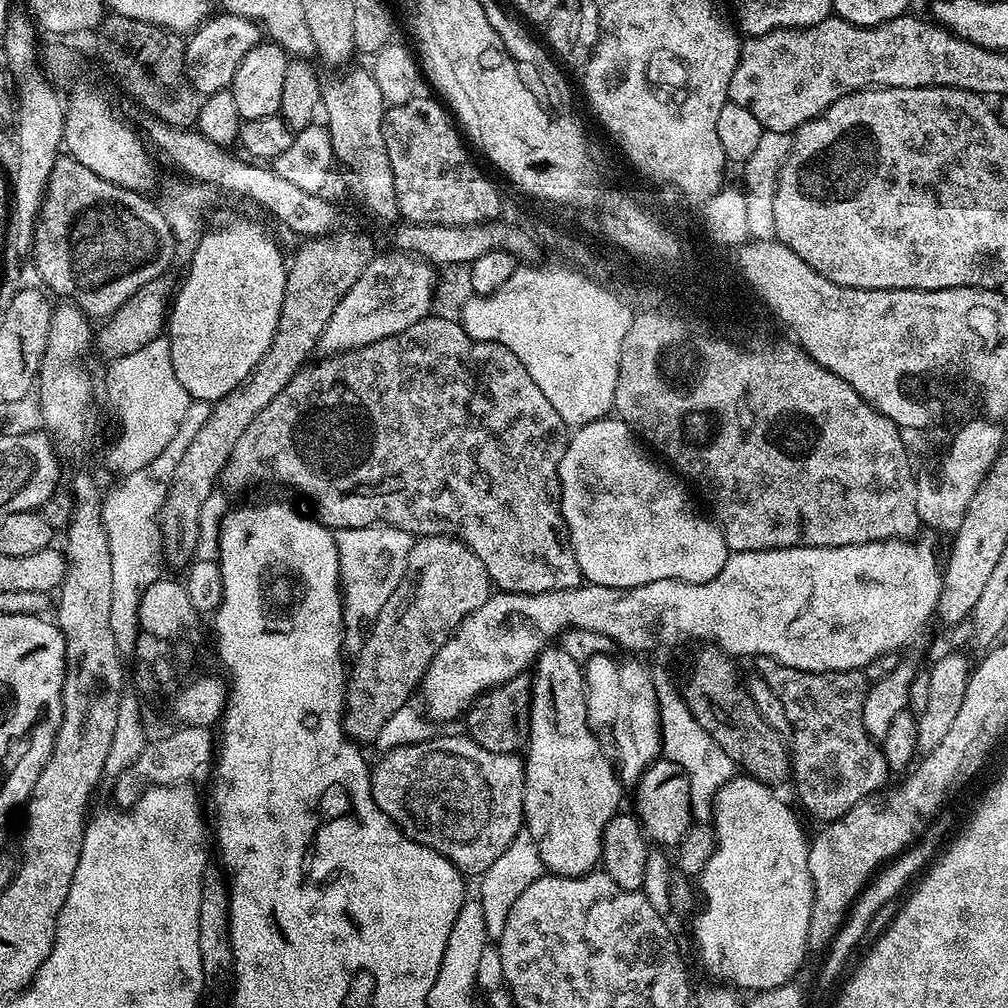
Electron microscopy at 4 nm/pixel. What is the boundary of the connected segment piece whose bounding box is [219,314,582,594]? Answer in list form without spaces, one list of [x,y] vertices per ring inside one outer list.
[[[429,314],[423,316],[418,322],[414,322],[414,326],[410,326],[406,330],[402,330],[398,334],[394,334],[390,338],[382,338],[378,342],[374,342],[370,346],[362,346],[351,353],[352,360],[352,377],[348,380],[348,385],[344,388],[344,372],[340,369],[340,360],[336,358],[321,359],[321,364],[313,363],[311,366],[305,367],[294,378],[290,378],[290,382],[286,386],[286,390],[282,390],[282,394],[278,394],[278,398],[274,398],[274,402],[270,402],[270,406],[266,406],[254,418],[254,422],[250,422],[250,426],[246,426],[246,430],[242,430],[242,438],[238,438],[238,442],[234,446],[234,450],[230,454],[230,458],[224,466],[223,472],[220,473],[219,483],[224,484],[224,488],[228,492],[244,492],[251,484],[256,484],[259,480],[277,480],[280,484],[285,484],[288,488],[293,488],[296,492],[301,492],[308,500],[313,500],[316,503],[316,512],[314,511],[315,519],[319,520],[327,528],[339,530],[341,528],[370,528],[373,526],[387,526],[389,528],[401,528],[410,533],[414,538],[424,536],[450,536],[456,537],[468,548],[471,548],[474,555],[481,559],[482,565],[488,571],[488,576],[491,583],[502,592],[517,592],[518,594],[542,594],[550,590],[562,590],[563,588],[577,588],[582,583],[580,567],[576,561],[576,555],[572,549],[572,542],[568,539],[568,528],[564,525],[564,515],[560,509],[560,463],[562,462],[562,454],[568,445],[568,437],[570,435],[569,425],[562,422],[562,418],[558,414],[558,410],[554,410],[554,406],[550,406],[550,398],[546,398],[546,394],[542,394],[542,390],[538,390],[538,386],[534,382],[534,378],[530,378],[530,374],[526,374],[526,366],[522,366],[522,362],[518,362],[518,358],[510,350],[506,350],[506,346],[495,344],[494,342],[474,341],[466,334],[464,325],[459,319],[452,318],[447,320],[444,316],[436,316],[437,314]]]

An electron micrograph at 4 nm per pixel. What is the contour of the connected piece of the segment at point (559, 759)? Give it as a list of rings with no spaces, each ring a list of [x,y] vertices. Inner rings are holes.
[[[549,646],[536,657],[535,668],[528,756],[523,757],[524,823],[551,875],[585,876],[601,863],[604,831],[621,811],[622,785],[588,718],[588,694],[581,690],[585,687],[581,661],[570,658],[564,648]],[[572,703],[576,709],[563,708],[563,704]]]

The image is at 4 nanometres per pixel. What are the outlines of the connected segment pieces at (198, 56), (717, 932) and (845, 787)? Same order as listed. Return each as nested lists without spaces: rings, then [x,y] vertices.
[[[219,15],[205,20],[187,37],[184,45],[184,72],[188,75],[192,89],[201,97],[225,91],[231,85],[242,58],[246,58],[249,50],[262,40],[259,24],[241,16]]]
[[[736,774],[732,780],[718,791],[713,804],[711,823],[716,830],[716,849],[706,862],[703,872],[698,877],[698,892],[704,895],[704,905],[700,908],[700,917],[696,920],[696,952],[704,963],[704,968],[712,976],[724,975],[729,985],[740,988],[752,988],[753,993],[764,992],[767,988],[777,988],[789,983],[792,976],[804,964],[804,955],[809,955],[808,935],[810,934],[810,910],[812,908],[812,880],[810,866],[807,864],[809,837],[804,837],[804,828],[800,820],[788,809],[788,804],[780,796],[775,796],[773,789],[761,780],[747,774]]]
[[[768,656],[755,657],[755,671],[763,677],[782,698],[782,706],[786,706],[786,718],[790,718],[792,734],[790,737],[790,755],[792,757],[791,779],[796,780],[796,796],[800,804],[820,822],[829,822],[846,814],[858,802],[869,799],[888,780],[890,769],[884,749],[873,740],[864,729],[864,699],[870,687],[864,681],[865,673],[860,670],[851,672],[803,672],[793,668],[785,668],[777,660]]]

